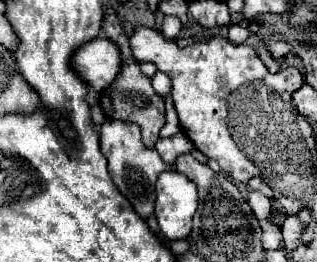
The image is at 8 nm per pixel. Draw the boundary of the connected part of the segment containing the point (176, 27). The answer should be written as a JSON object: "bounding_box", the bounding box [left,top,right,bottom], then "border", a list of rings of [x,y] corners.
{"bounding_box":[161,16,183,38],"border":[[[165,16],[163,20],[163,30],[161,30],[163,36],[175,38],[181,30],[183,30],[183,24],[181,24],[181,20],[179,20],[177,16]]]}

